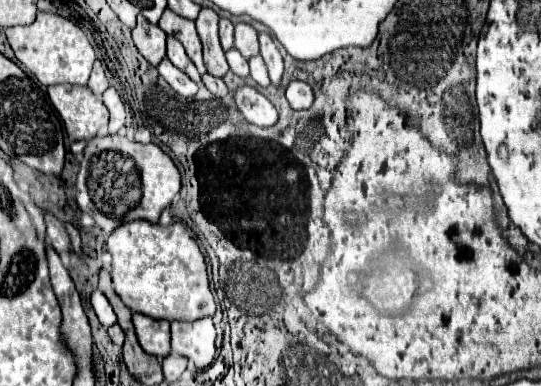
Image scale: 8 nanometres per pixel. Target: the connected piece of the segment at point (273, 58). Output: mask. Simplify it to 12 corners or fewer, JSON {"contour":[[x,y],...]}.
{"contour":[[260,32],[260,56],[272,84],[284,72],[282,54],[268,32]]}

